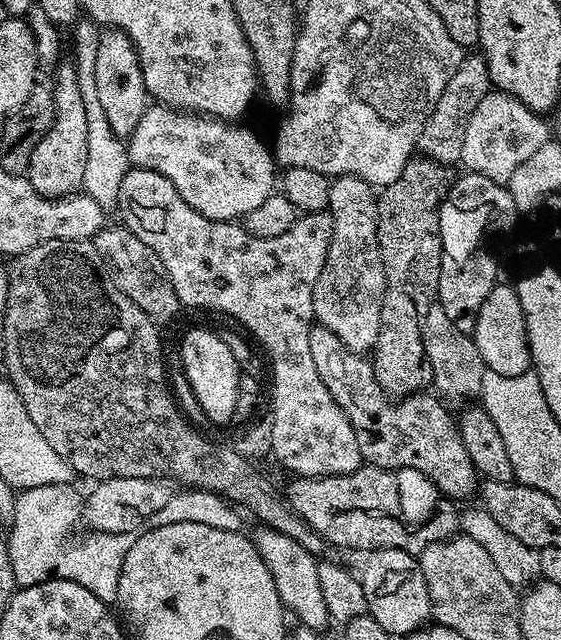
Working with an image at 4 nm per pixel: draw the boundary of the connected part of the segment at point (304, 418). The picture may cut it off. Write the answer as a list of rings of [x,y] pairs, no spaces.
[[[132,166],[124,174],[124,182],[120,182],[120,194],[118,195],[116,212],[117,215],[122,215],[119,216],[121,223],[125,224],[128,230],[132,230],[132,234],[136,234],[136,238],[140,238],[140,242],[145,242],[146,245],[152,246],[152,250],[156,250],[160,262],[164,262],[164,270],[168,270],[168,278],[176,290],[179,305],[186,307],[187,304],[190,308],[211,308],[214,312],[223,312],[224,315],[231,316],[234,320],[239,320],[262,343],[263,350],[270,355],[270,364],[274,367],[274,409],[268,412],[272,426],[270,448],[272,456],[275,456],[288,471],[294,472],[290,474],[295,477],[339,476],[363,467],[364,461],[360,454],[360,446],[356,446],[356,434],[352,430],[348,418],[344,418],[344,410],[340,410],[340,406],[336,406],[332,394],[328,394],[328,386],[324,386],[324,382],[320,382],[320,374],[316,374],[316,366],[312,362],[312,353],[308,347],[308,334],[314,320],[312,294],[316,286],[316,278],[320,278],[320,270],[324,270],[324,262],[328,258],[328,246],[332,242],[332,218],[329,211],[308,212],[299,215],[295,219],[294,225],[284,234],[277,236],[277,238],[256,238],[251,232],[247,232],[241,223],[204,218],[204,214],[192,210],[192,206],[188,206],[188,202],[184,202],[184,198],[180,198],[180,190],[176,190],[176,186],[172,186],[172,182],[168,178],[164,178],[164,174],[156,174],[156,170]]]

